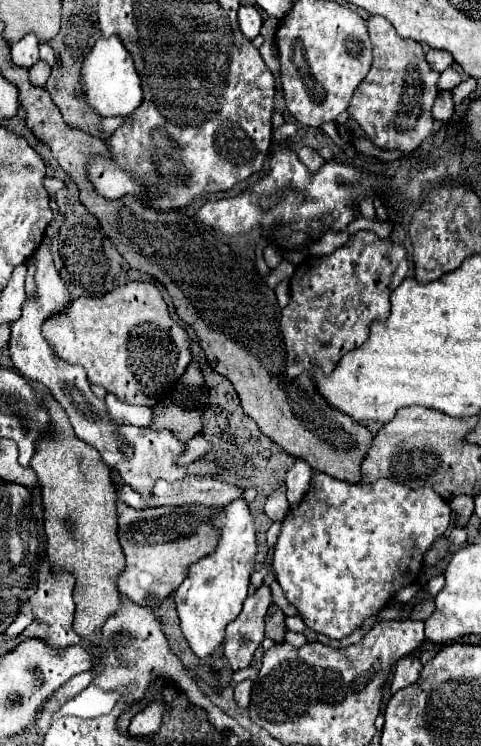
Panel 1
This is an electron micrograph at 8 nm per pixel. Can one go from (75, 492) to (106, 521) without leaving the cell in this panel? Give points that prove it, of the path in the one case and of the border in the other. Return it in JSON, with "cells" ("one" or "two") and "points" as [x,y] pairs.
{"cells":"one","points":[[95,519]]}

